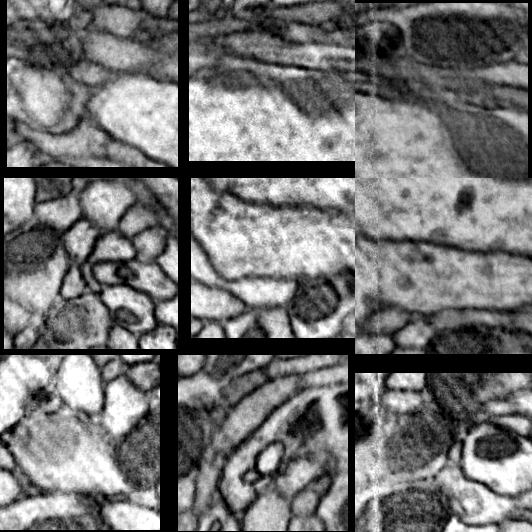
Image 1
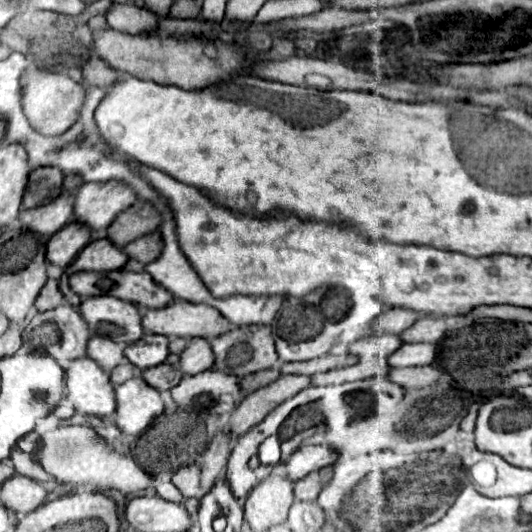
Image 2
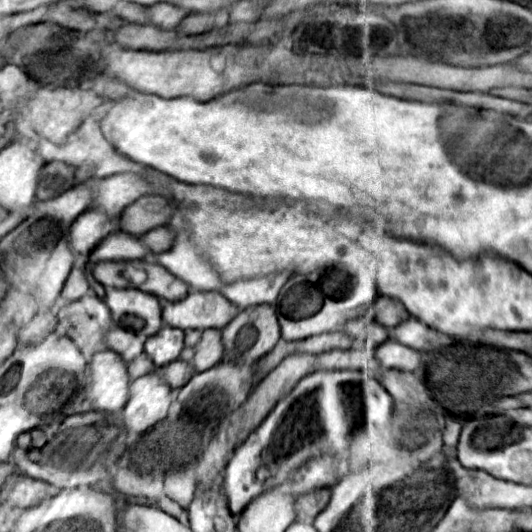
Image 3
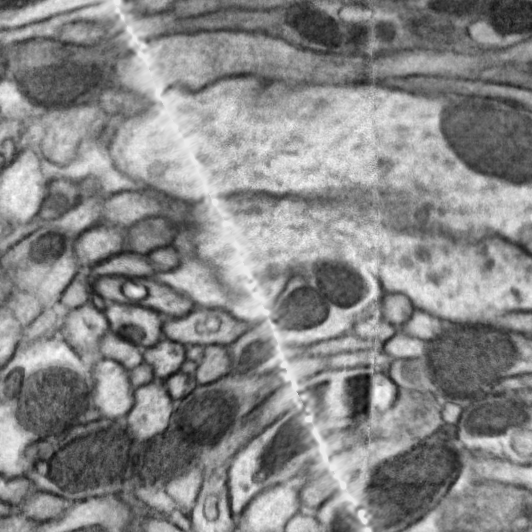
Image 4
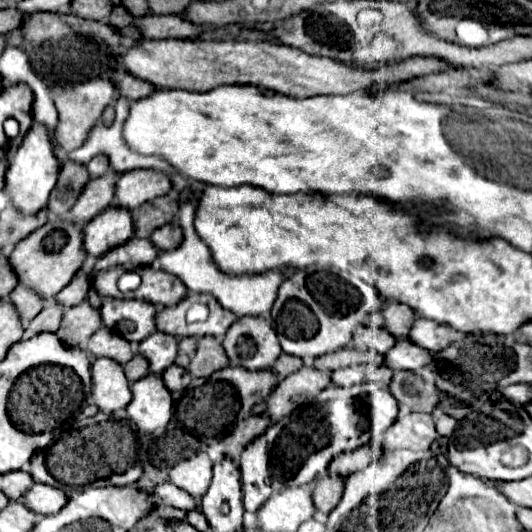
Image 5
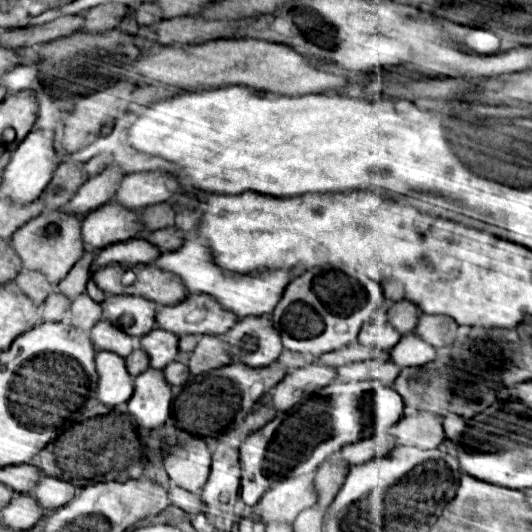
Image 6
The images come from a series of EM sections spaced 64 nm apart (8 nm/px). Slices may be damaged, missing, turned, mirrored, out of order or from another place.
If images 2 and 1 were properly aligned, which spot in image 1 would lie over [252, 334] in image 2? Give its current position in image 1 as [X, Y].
[266, 313]

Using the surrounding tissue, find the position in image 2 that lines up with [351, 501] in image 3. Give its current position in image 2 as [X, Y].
[356, 478]

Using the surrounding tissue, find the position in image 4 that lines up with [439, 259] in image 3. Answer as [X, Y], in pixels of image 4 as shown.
[443, 250]

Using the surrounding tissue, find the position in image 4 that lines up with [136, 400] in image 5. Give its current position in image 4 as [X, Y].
[139, 405]

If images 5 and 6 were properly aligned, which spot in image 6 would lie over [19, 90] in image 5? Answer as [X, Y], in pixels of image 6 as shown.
[19, 103]

